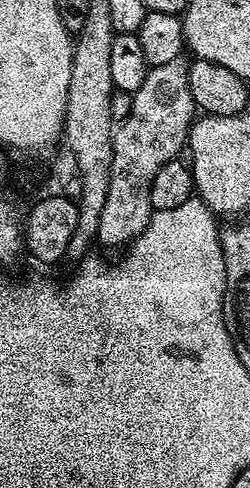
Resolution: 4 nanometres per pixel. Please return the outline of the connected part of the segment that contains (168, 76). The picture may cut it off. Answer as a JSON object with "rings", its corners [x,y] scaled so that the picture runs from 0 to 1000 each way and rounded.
{"rings":[[[732,117],[596,141],[568,180],[528,195],[520,238],[460,260],[448,277],[440,387],[424,393],[424,426],[392,451],[384,496],[416,504],[508,506],[604,455],[600,385],[632,344],[700,332],[740,314],[752,268],[788,240],[776,197],[760,197],[752,127]]]}

